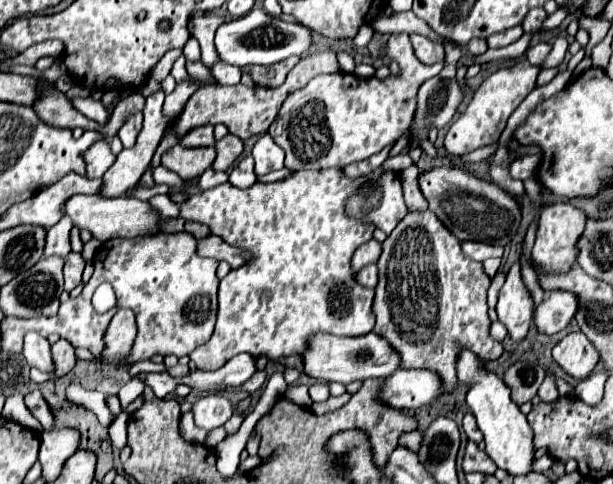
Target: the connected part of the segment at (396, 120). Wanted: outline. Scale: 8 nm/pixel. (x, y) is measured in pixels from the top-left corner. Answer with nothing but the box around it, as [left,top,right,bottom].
[268,34,446,172]

